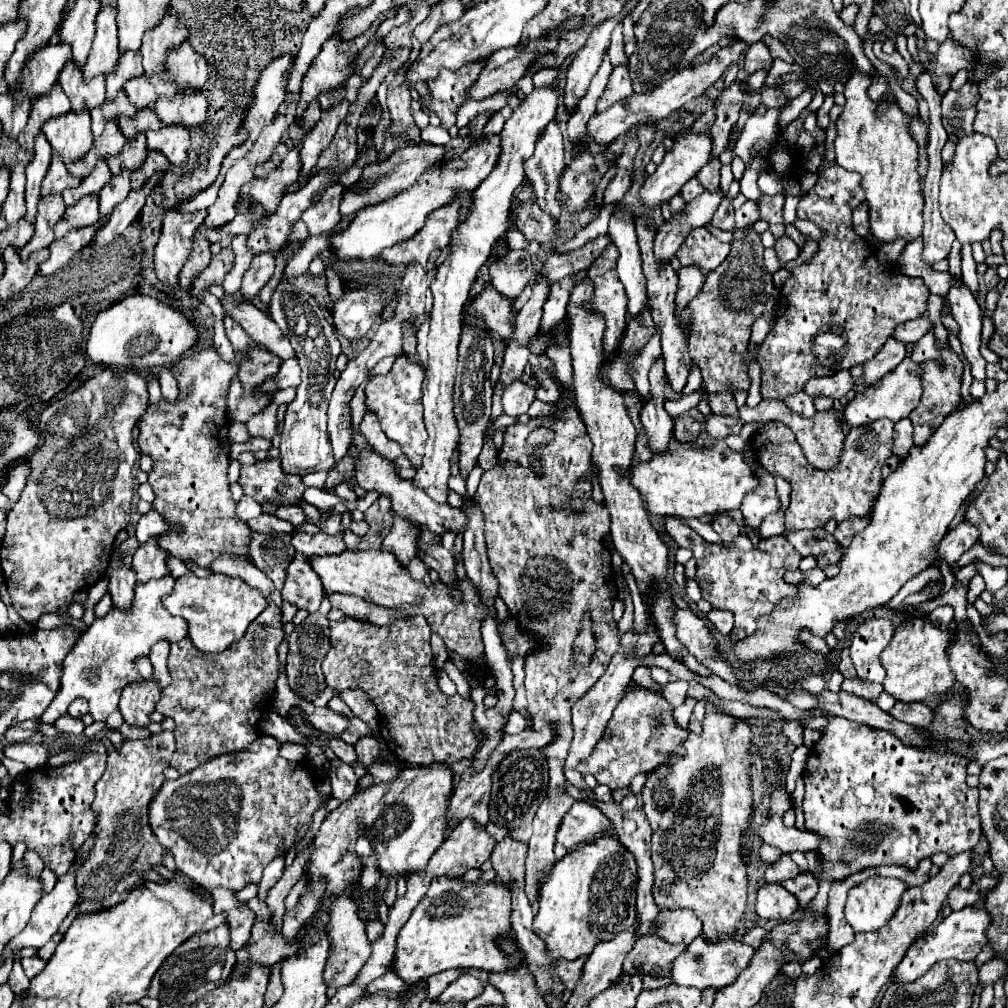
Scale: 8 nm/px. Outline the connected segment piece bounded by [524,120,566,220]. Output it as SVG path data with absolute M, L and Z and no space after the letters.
M552 120L546 126L546 132L536 142L536 150L528 162L524 162L524 170L528 180L532 180L538 206L546 214L552 216L552 220L558 220L560 216L560 178L566 168L564 158L564 144L562 144L562 132L558 128L558 120Z

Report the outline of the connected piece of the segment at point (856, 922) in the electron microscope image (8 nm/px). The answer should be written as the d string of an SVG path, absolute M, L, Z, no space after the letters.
M872 876L860 884L856 884L848 892L846 900L846 922L854 928L854 932L872 932L880 930L896 906L900 906L900 898L906 890L906 884L898 878Z

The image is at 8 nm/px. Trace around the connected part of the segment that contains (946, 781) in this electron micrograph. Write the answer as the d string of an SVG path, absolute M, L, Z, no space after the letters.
M960 692L954 694L950 698L942 698L938 702L938 706L934 708L934 722L930 722L926 726L926 732L932 736L932 740L936 744L926 746L926 756L922 750L914 748L914 746L906 746L902 740L898 740L894 734L886 730L870 728L857 722L848 722L846 718L828 718L828 730L824 732L824 736L814 744L812 752L808 754L808 764L804 770L804 784L806 784L806 794L804 794L804 802L802 802L802 812L804 812L804 828L808 832L814 832L820 836L820 848L818 848L818 858L822 862L818 872L812 872L812 876L820 882L840 882L856 872L862 872L866 868L878 868L878 866L902 866L906 870L916 870L920 860L924 858L932 858L938 852L944 852L948 856L956 856L960 852L968 852L974 848L974 844L980 840L982 830L980 830L980 816L978 816L978 790L976 788L968 788L966 786L966 766L972 760L972 754L958 754L954 750L950 750L946 746L946 742L970 742L970 736L966 734L966 720L964 720L964 710L968 704L968 694Z

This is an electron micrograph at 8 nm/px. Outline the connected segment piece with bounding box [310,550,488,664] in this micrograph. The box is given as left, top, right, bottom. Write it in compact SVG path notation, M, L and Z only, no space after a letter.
M344 550L336 556L316 556L310 558L312 568L320 576L326 592L340 592L340 594L354 594L360 596L372 604L384 606L388 610L398 610L398 616L424 616L430 624L430 630L436 632L440 638L444 638L448 656L452 660L452 654L458 654L458 658L466 664L470 664L476 658L482 658L482 634L480 626L482 620L488 616L488 608L484 606L478 588L468 578L458 578L456 588L462 592L462 602L454 604L452 600L452 588L450 584L444 584L442 580L434 582L432 586L426 586L424 582L418 582L410 576L410 572L404 568L404 564L392 554L382 550Z

